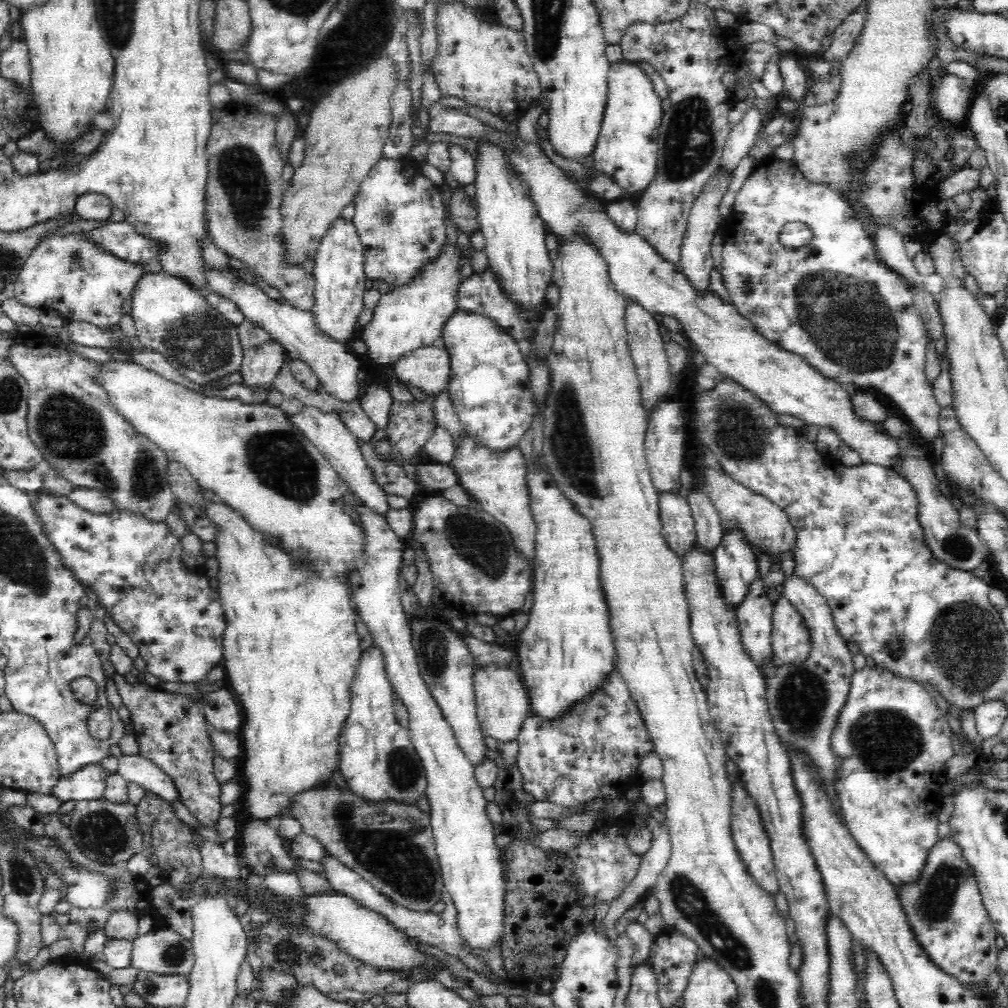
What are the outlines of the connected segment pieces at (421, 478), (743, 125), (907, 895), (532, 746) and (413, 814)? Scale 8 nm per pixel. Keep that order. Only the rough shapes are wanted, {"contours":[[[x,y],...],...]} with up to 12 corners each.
{"contours":[[[450,465],[416,466],[416,481],[426,493],[458,485]],[[751,103],[731,126],[722,167],[734,170],[762,130]],[[956,842],[897,891],[918,943],[961,983],[1000,986],[998,934]],[[617,668],[570,716],[528,716],[537,801],[620,799],[653,742]],[[330,778],[286,809],[326,852],[426,913],[445,888],[431,818]]]}

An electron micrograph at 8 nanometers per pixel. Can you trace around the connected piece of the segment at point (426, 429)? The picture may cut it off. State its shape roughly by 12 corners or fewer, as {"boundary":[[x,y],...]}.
{"boundary":[[436,398],[390,406],[382,463],[414,464],[439,428]]}

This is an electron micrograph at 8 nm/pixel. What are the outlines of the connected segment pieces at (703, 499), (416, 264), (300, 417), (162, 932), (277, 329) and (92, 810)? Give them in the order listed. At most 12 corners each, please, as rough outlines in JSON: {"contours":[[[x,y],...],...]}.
{"contours":[[[694,488],[686,498],[696,545],[713,554],[724,539],[716,510]],[[382,152],[351,221],[366,278],[405,285],[446,242],[441,186]],[[304,406],[286,415],[366,506],[386,516],[386,493],[341,415]],[[156,929],[133,941],[131,967],[189,975],[191,940]],[[204,262],[209,292],[306,362],[326,392],[360,398],[364,359],[325,338],[310,311]],[[76,801],[60,815],[94,865],[142,850],[136,805]]]}

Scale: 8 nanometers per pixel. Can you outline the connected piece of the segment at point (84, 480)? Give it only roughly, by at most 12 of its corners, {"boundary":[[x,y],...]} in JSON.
{"boundary":[[10,350],[44,466],[163,522],[168,458],[116,411],[96,362]]}

